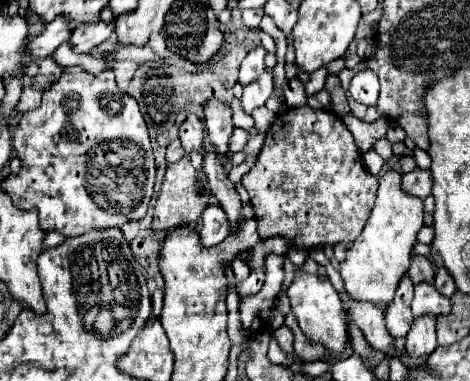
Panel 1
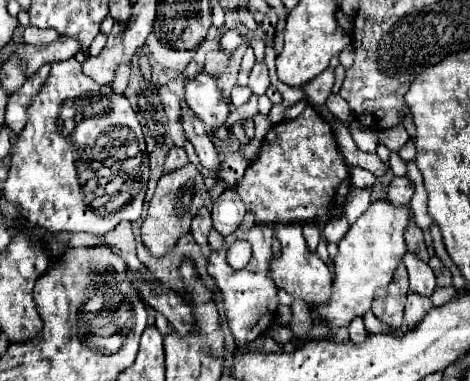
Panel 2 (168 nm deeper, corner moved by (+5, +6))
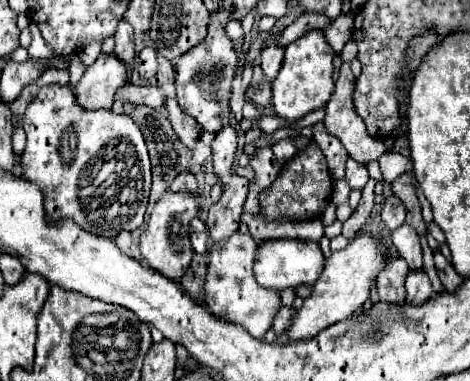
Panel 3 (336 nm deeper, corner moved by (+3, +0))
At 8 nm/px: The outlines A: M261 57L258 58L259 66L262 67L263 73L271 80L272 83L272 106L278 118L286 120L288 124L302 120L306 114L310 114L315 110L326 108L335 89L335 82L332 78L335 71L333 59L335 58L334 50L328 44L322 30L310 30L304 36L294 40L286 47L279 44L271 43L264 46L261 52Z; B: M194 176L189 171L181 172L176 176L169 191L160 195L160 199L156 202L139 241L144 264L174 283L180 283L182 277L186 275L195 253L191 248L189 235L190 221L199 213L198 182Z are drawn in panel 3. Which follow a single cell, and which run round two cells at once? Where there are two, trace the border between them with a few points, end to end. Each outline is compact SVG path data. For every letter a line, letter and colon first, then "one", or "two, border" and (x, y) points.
A: two, border (285, 47), (282, 63), (272, 81)
B: two, border (169, 191), (182, 191), (196, 195)

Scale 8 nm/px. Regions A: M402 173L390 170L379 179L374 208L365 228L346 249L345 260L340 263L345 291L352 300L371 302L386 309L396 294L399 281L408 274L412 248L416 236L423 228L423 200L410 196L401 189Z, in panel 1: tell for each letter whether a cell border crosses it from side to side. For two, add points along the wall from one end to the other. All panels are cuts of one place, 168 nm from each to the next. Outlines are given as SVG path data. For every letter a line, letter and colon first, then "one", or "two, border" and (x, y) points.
A: one

